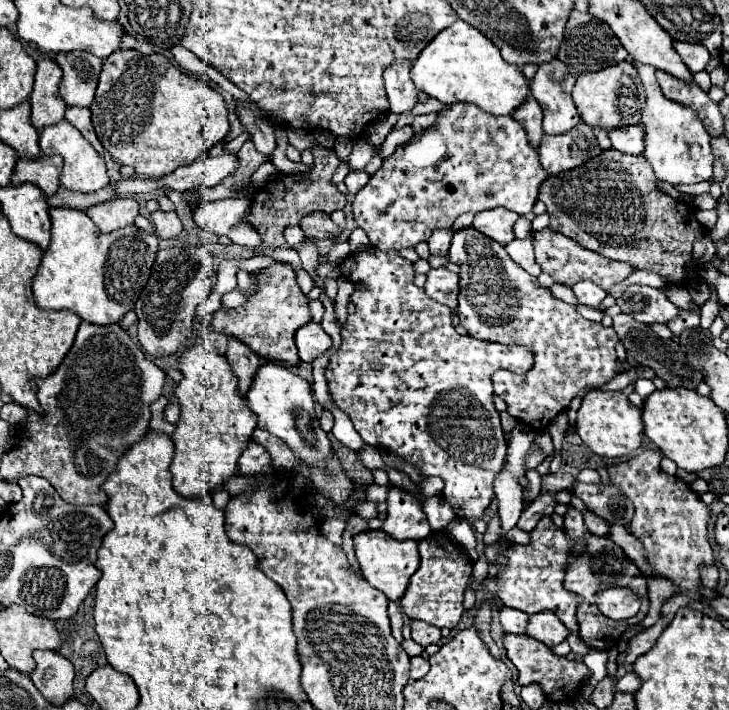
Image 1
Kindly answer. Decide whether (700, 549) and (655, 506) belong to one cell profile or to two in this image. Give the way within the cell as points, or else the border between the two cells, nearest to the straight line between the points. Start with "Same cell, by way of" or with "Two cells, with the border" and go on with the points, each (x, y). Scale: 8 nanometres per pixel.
Same cell, by way of (679, 509), (656, 505)

